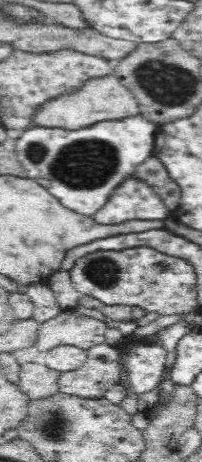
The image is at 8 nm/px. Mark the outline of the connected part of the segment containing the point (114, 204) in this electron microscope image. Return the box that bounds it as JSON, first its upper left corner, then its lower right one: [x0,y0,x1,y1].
[93,176,169,225]

